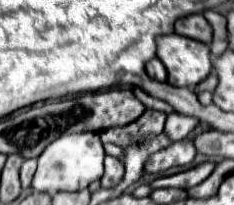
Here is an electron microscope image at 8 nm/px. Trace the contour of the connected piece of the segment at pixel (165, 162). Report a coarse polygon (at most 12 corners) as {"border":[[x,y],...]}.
{"border":[[198,124],[182,142],[150,154],[144,172],[156,174],[194,160],[196,134],[212,130]]}

